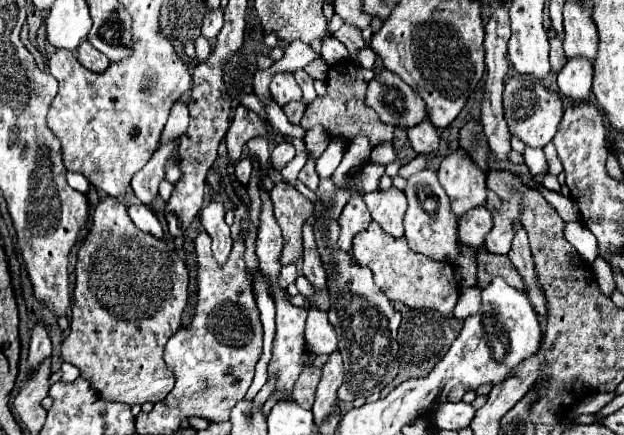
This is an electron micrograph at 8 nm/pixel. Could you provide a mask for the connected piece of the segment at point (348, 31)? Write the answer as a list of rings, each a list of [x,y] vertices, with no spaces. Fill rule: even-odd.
[[[344,24],[344,26],[342,26],[338,32],[334,32],[332,36],[334,36],[336,40],[344,42],[344,46],[346,46],[348,52],[350,52],[350,56],[356,56],[358,48],[364,48],[364,46],[366,46],[366,42],[364,42],[362,36],[360,36],[360,30],[354,28],[354,26],[348,26],[348,24]]]

